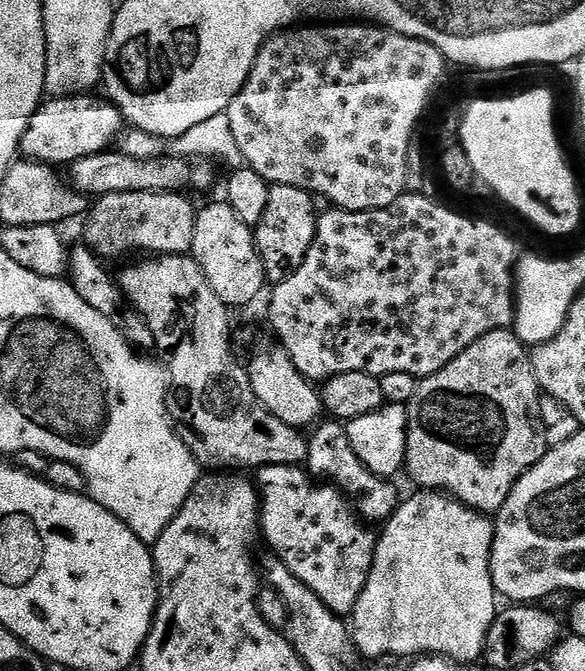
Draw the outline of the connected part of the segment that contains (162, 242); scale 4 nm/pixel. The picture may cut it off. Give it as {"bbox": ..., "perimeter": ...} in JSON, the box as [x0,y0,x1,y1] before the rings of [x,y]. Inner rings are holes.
{"bbox":[83,190,197,262],"perimeter":[[[126,190],[122,194],[106,194],[91,205],[87,213],[88,225],[84,228],[83,243],[105,261],[111,262],[131,252],[155,254],[156,256],[186,256],[194,246],[194,226],[197,205],[187,200],[187,195],[178,192],[151,192],[150,190]]]}

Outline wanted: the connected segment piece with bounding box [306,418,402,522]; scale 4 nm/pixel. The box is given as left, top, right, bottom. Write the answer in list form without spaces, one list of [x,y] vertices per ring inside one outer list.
[[[324,418],[311,429],[308,436],[306,471],[317,481],[331,482],[339,488],[351,500],[356,515],[364,522],[386,522],[396,513],[402,500],[402,496],[396,493],[396,488],[392,485],[395,483],[391,479],[376,476],[370,470],[366,470],[366,466],[362,466],[358,454],[354,454],[354,446],[350,446],[348,429],[339,420]]]

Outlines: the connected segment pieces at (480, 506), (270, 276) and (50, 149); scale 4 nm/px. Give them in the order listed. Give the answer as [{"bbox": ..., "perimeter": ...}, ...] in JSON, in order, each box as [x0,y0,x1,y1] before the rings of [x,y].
[{"bbox":[406,328,548,512],"perimeter":[[[499,328],[490,330],[490,334],[482,334],[482,338],[478,338],[474,346],[466,346],[454,362],[417,383],[414,396],[406,405],[406,476],[416,483],[417,489],[442,492],[475,512],[500,512],[518,478],[522,478],[522,474],[530,471],[548,452],[546,419],[540,413],[540,400],[542,393],[529,349],[516,337],[515,331]]]},{"bbox":[254,184,317,286],"perimeter":[[[274,184],[270,187],[270,202],[266,202],[266,214],[262,214],[262,222],[254,229],[256,249],[262,258],[264,279],[275,286],[286,282],[302,262],[306,262],[306,250],[316,237],[317,201],[311,192],[298,186],[282,186]]]},{"bbox":[19,94,126,166],"perimeter":[[[81,94],[45,99],[22,134],[19,155],[26,160],[37,160],[39,164],[67,166],[78,158],[109,151],[121,139],[126,121],[115,104],[104,98],[95,100],[94,97]]]}]

